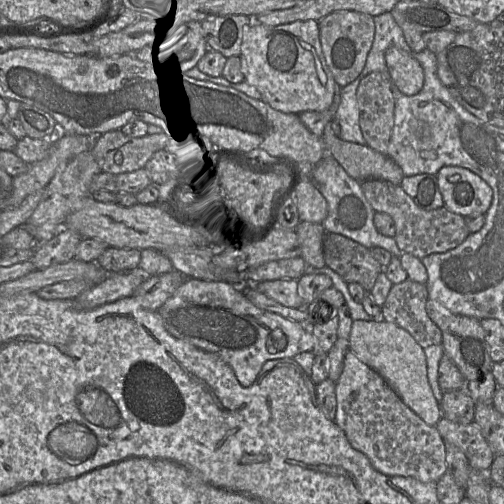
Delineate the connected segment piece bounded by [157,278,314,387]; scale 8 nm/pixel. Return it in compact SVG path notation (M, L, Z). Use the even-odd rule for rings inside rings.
M186 278L157 311L170 334L218 355L233 369L242 387L249 387L256 381L267 361L293 359L314 349L310 330L258 308L246 298L240 286L227 282Z

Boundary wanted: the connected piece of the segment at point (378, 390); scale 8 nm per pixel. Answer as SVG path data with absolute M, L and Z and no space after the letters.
M350 349L345 354L342 373L338 381L335 383L335 394L337 409L334 423L344 432L350 445L355 450L363 453L378 472L387 476L412 477L425 483L437 483L447 472L445 442L439 434L437 428L427 425L421 418L419 418L408 406L403 403L387 382L376 371L361 362Z

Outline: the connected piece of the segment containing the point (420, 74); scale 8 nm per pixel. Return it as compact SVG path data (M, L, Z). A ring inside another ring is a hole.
M389 47L385 60L392 83L405 95L418 94L424 85L424 71L414 58L414 52L406 52L397 47Z

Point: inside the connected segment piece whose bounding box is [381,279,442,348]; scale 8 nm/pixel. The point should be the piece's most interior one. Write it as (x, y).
(405, 306)

